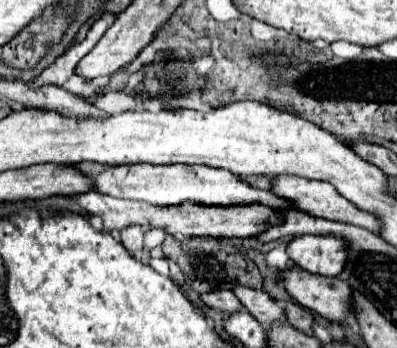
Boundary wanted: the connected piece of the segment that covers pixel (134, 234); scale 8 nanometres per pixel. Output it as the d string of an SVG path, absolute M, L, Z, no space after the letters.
M129 227L129 229L121 231L121 239L123 239L123 247L129 253L135 253L135 251L143 249L143 231L141 231L141 227Z

